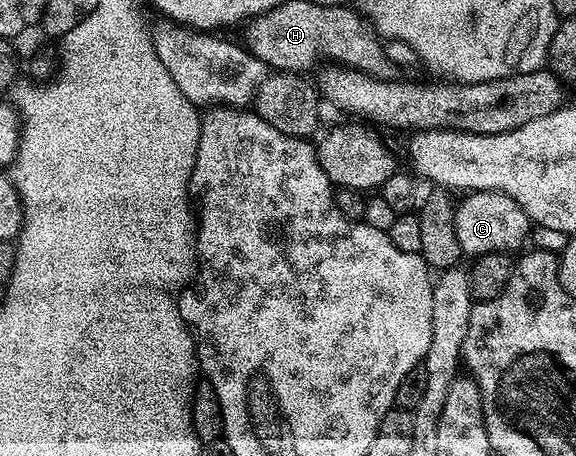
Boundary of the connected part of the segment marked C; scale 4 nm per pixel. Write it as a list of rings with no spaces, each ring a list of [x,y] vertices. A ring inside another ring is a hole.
[[[477,190],[466,195],[467,198],[462,203],[461,201],[456,205],[455,208],[455,231],[457,232],[457,244],[461,244],[464,255],[467,256],[478,256],[481,254],[505,254],[508,252],[515,252],[520,249],[519,245],[527,238],[527,233],[533,230],[533,223],[530,218],[527,217],[527,213],[517,204],[517,200],[513,200],[509,196],[505,196],[499,190]]]

